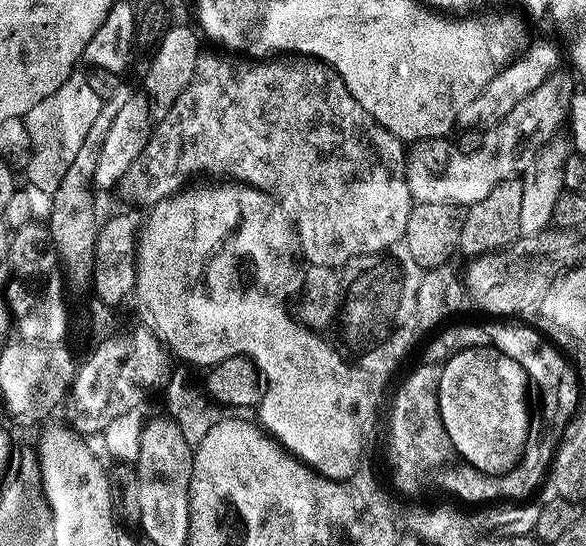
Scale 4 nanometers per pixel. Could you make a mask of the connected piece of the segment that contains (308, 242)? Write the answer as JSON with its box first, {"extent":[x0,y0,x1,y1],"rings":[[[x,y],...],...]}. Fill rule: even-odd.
{"extent":[123,59,415,269],"rings":[[[265,59],[260,63],[249,63],[242,69],[236,69],[233,65],[224,65],[221,61],[201,61],[195,65],[193,82],[185,86],[185,89],[172,105],[168,106],[165,118],[152,130],[145,149],[137,157],[135,164],[125,172],[123,178],[123,188],[129,192],[129,197],[134,206],[152,207],[159,201],[173,196],[174,193],[181,192],[190,184],[189,181],[196,173],[214,173],[217,179],[232,179],[242,185],[250,185],[252,189],[260,189],[263,193],[268,193],[274,202],[279,206],[282,213],[291,222],[293,232],[299,246],[299,253],[302,258],[306,257],[309,265],[322,265],[331,269],[336,265],[345,265],[349,259],[355,259],[368,253],[383,253],[385,249],[400,242],[407,231],[407,219],[411,215],[415,204],[411,191],[405,182],[405,158],[406,150],[403,143],[391,131],[384,129],[379,122],[347,91],[341,76],[329,65],[324,65],[322,61],[316,59],[285,59],[289,61],[273,61]]]}

